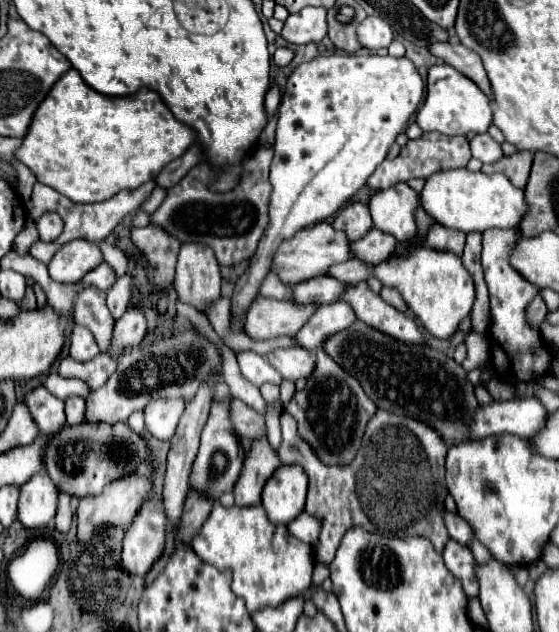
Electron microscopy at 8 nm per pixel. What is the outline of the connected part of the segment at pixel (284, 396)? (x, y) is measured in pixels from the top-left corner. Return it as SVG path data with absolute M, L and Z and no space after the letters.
M285 379L282 381L280 385L280 398L282 401L283 408L285 408L288 401L292 399L295 391L296 391L295 383Z

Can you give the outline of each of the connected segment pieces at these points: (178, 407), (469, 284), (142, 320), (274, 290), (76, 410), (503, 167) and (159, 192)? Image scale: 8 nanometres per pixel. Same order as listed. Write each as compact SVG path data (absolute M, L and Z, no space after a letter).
M158 399L150 401L144 409L146 429L152 437L170 441L174 437L174 431L178 427L180 415L186 407L184 399Z
M416 243L416 247L410 245L400 255L394 255L378 265L370 265L362 259L350 259L334 267L330 275L352 285L376 277L378 281L382 281L384 287L398 289L408 307L414 311L414 315L422 321L426 331L438 339L452 337L458 331L460 323L472 313L472 305L476 301L474 279L464 267L462 257L452 251L430 249L426 243Z
M130 305L114 325L114 351L118 347L138 345L146 335L146 317L138 305Z
M269 273L260 287L260 295L264 297L275 298L279 300L287 300L290 291L288 286L281 282L281 280L274 273Z
M82 397L66 399L66 421L68 423L84 423L86 419L86 401Z
M520 151L512 157L502 157L498 163L492 165L482 165L482 173L502 173L510 179L510 183L518 189L526 187L530 167L532 167L534 153L532 151Z
M156 187L150 197L142 204L142 210L147 213L154 213L156 209L161 205L166 196L166 191L161 187Z

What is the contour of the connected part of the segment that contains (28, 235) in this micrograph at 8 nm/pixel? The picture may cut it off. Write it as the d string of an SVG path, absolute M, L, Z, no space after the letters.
M28 219L26 221L26 225L24 225L24 229L16 235L16 241L14 241L14 251L16 253L28 253L28 249L30 249L30 245L34 243L34 241L38 241L38 229L36 229L36 223L32 221L32 219Z

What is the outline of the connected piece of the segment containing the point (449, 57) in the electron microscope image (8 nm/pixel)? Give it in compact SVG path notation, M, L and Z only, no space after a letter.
M434 43L430 45L430 53L444 59L448 65L452 65L456 71L460 71L462 75L466 75L468 79L472 79L488 97L490 101L494 101L492 87L488 81L488 75L482 67L482 61L478 59L478 55L474 55L474 51L458 45L450 45L450 43Z

